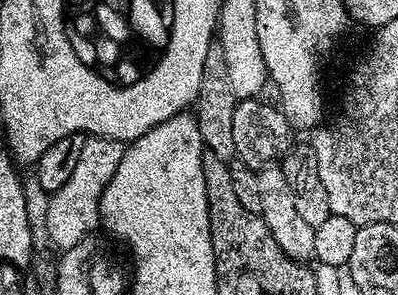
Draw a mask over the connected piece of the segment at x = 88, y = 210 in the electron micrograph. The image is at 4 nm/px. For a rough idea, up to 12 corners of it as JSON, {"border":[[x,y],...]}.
{"border":[[86,137],[75,172],[48,195],[58,251],[98,229],[103,188],[126,143]]}

